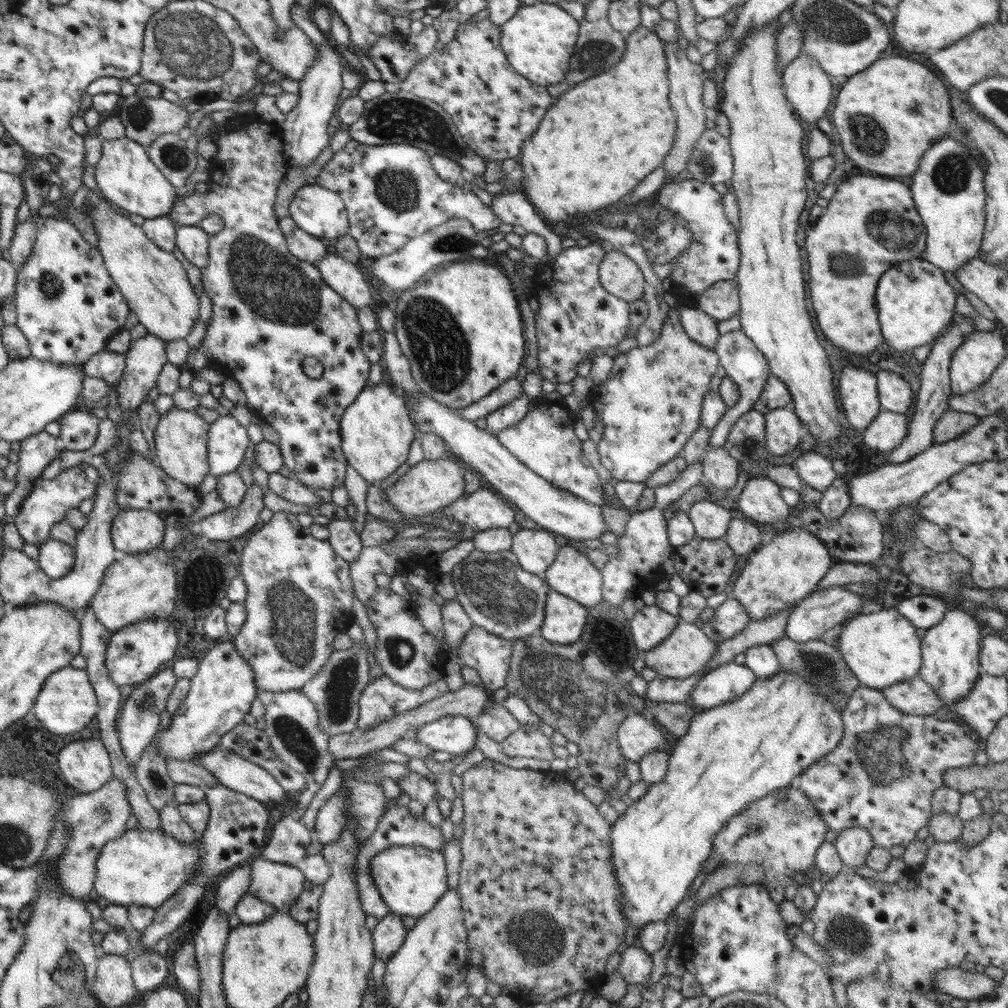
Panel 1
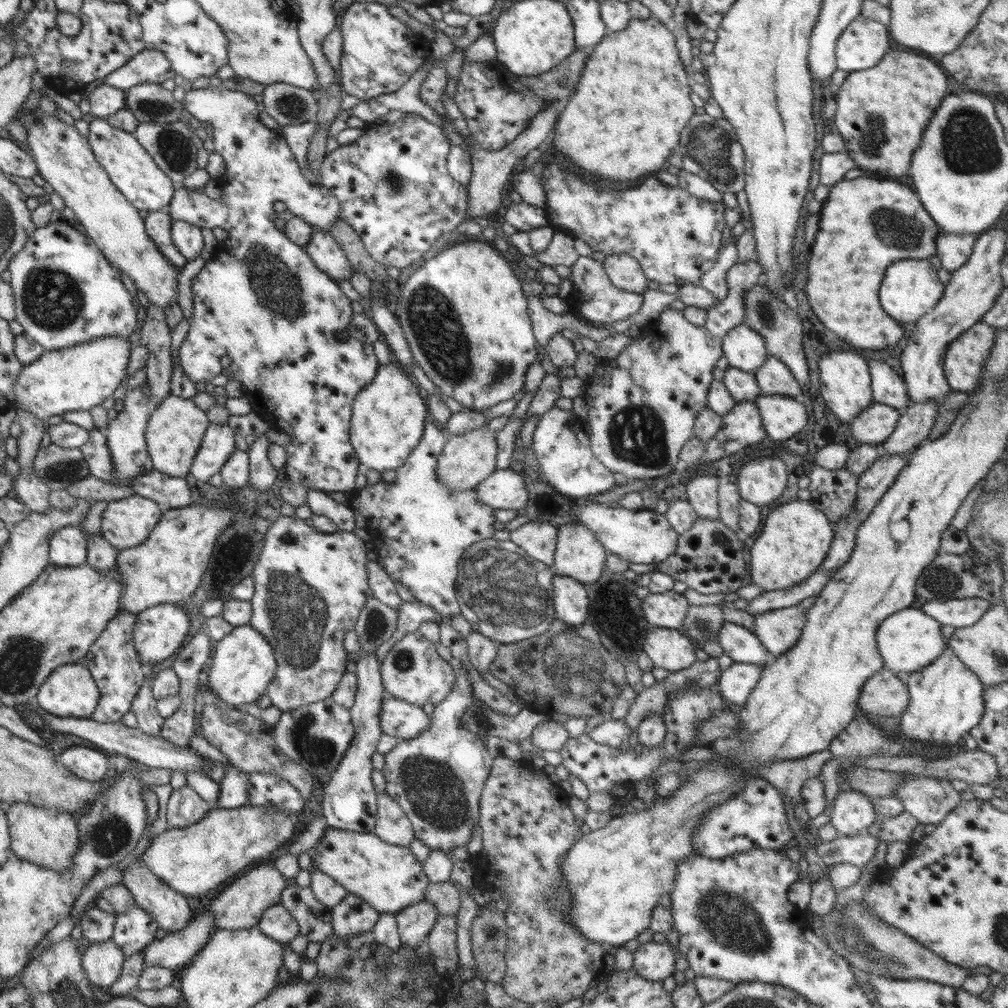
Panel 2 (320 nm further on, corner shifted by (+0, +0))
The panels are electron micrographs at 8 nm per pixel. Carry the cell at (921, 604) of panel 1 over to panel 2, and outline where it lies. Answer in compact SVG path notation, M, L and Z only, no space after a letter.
M962 598L940 602L921 601L917 607L929 617L935 618L941 626L953 626L957 629L976 624L990 605L983 598Z

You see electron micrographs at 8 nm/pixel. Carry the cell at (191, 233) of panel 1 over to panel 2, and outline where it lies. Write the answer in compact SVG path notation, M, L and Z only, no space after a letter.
M173 220L171 236L178 252L188 261L196 259L200 256L200 252L206 248L202 229L188 224L188 222Z

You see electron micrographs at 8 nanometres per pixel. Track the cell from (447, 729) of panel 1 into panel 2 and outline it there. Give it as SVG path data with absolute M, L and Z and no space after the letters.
M392 696L383 699L379 717L382 733L399 740L417 737L430 728L432 722L432 717L422 711L422 707Z

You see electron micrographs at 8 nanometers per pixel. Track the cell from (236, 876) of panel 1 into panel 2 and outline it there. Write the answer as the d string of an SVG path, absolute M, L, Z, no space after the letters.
M207 909L202 915L197 915L192 918L184 929L170 933L164 936L163 940L151 942L151 944L144 948L144 965L147 967L156 966L161 968L168 968L174 972L180 968L184 968L190 964L192 958L198 955L200 950L204 949L211 936L218 930L216 923L214 923L216 916Z

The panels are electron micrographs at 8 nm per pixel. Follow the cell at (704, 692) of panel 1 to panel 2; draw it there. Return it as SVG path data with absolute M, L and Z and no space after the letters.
M735 662L726 670L721 671L717 685L724 700L736 706L744 706L760 680L763 667L757 664Z

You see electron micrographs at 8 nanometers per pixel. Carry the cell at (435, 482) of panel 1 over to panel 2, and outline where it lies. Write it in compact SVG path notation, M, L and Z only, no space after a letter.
M488 426L448 435L448 440L442 453L436 461L436 478L452 492L475 489L488 476L496 471L496 440L494 432Z

